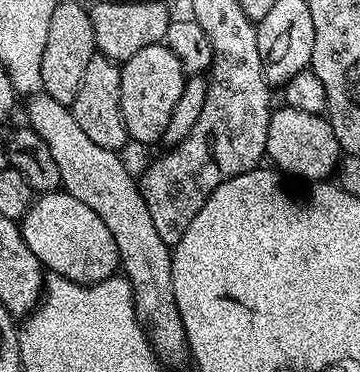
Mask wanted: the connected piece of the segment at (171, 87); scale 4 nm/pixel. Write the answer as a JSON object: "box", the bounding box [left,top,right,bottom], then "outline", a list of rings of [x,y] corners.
{"box":[120,43,186,145],"outline":[[[164,43],[142,47],[138,55],[120,65],[120,110],[133,142],[141,141],[148,145],[151,141],[161,140],[170,115],[182,96],[185,80],[186,74],[178,55],[174,55],[174,51],[170,51]]]}

